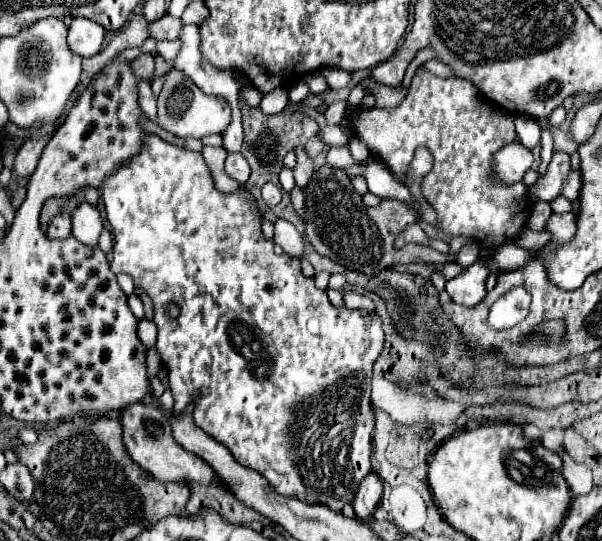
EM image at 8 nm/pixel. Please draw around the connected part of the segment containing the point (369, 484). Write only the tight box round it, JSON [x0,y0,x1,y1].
[354,472,382,524]

